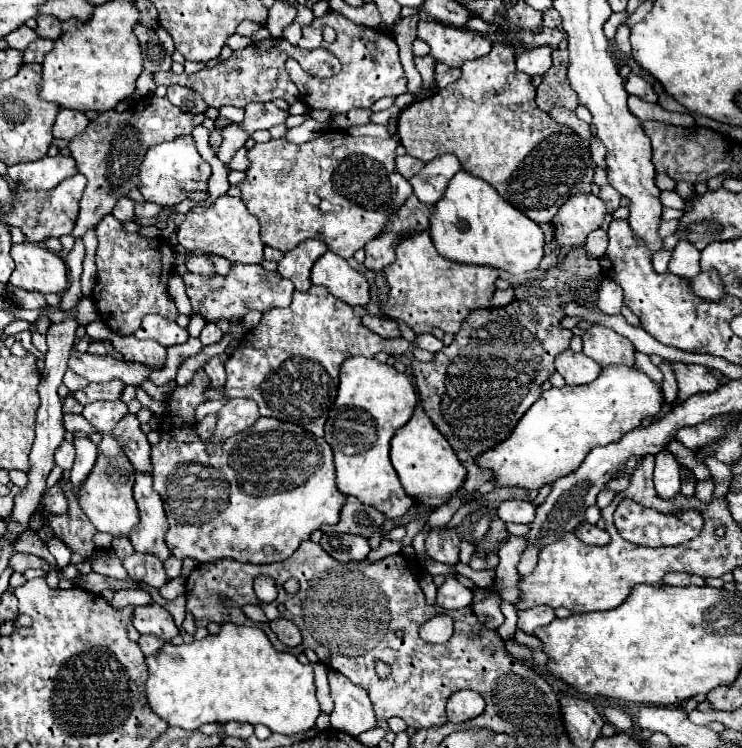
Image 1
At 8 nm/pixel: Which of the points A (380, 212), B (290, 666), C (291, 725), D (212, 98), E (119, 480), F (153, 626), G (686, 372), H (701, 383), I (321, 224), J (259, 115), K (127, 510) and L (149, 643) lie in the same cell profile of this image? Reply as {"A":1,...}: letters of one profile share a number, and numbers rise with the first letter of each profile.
{"A":1,"B":2,"C":2,"D":3,"E":4,"F":5,"G":6,"H":6,"I":1,"J":7,"K":4,"L":8}

